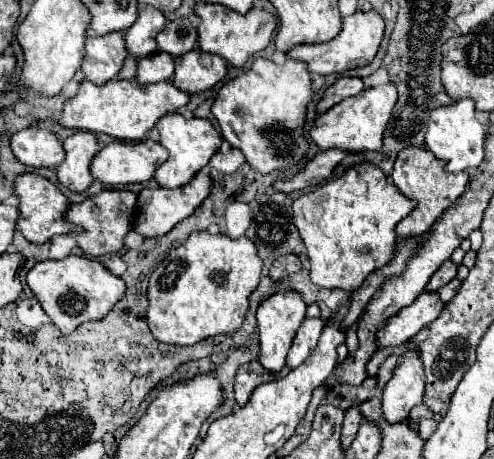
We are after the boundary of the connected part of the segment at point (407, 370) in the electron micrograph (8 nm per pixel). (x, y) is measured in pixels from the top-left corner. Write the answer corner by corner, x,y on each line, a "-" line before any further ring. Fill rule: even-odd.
410,340
404,344
404,352
400,356
400,362
396,364
396,368
392,370
392,378
388,380
384,392
382,392
382,412
384,418
394,424
394,422
404,422
410,414
410,410
416,404
422,404
422,396
424,396
424,366
422,360
418,356
418,346

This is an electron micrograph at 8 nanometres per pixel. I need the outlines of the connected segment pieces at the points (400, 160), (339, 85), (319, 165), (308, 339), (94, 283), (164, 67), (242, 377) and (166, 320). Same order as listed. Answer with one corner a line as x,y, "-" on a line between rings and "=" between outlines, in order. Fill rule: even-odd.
406,148
398,154
394,168
392,168
392,184
406,196
406,198
414,198
418,200
418,206
396,226
396,234
398,238
410,238
410,236
418,236
424,234
426,230
430,230
430,226
440,218
440,214
450,208
466,190
470,174
468,172
446,172
446,162
442,162
440,158
434,158
434,154
430,154
424,148
=
342,76
338,78
324,94
324,98
318,102
318,112
326,112
332,106
336,106
338,102
342,102
344,98
356,96
358,92
364,90
364,82
360,78
352,78
352,76
=
326,150
320,152
312,162
306,164
306,170
298,172
288,182
276,182
274,188
282,192
294,192
294,190
306,190
310,186
318,186
322,180
330,178
334,168
348,156
346,150
=
306,318
302,322
302,326
298,328
298,334
294,336
290,354
286,358
286,364
290,368
296,368
298,364
302,364
312,354
324,326
326,326
326,320
322,320
322,318
=
68,256
64,260
38,262
26,276
30,290
42,304
50,320
60,328
62,334
74,332
88,320
102,320
126,292
122,278
114,276
102,262
86,256
=
156,52
152,56
138,60
138,74
136,80
142,84
164,82
174,76
174,58
166,52
=
258,360
242,364
236,372
236,378
234,378
234,398
236,398
238,406
244,406
248,402
248,398
256,386
270,382
272,378
276,378
276,376
270,374
268,370
264,370
=
194,232
190,234
178,248
170,252
170,256
158,264
150,278
148,286
148,326
152,334
160,342
168,344
184,344
192,346
200,340
212,338
216,334
232,334
236,332
246,316
250,294
258,288
262,272
262,260
258,258
254,242
250,238
228,238
224,234
210,234
210,232

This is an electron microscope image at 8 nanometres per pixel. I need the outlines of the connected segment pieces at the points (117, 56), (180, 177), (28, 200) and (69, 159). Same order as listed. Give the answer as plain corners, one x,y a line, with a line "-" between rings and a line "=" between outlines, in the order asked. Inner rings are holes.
110,32
104,36
88,36
82,70
94,84
106,84
122,70
128,52
124,46
124,32
=
178,112
160,118
156,128
160,132
160,144
166,146
166,150
170,152
164,166
160,166
154,174
154,178
162,188
182,188
182,184
188,184
194,178
194,174
200,172
210,162
210,158
222,144
222,136
216,132
210,120
202,120
202,118
186,120
=
20,174
16,176
14,192
20,198
20,218
18,218
18,230
24,234
26,240
34,244
44,244
52,240
56,234
70,234
70,232
82,232
80,226
68,224
66,212
70,208
70,200
46,178
38,174
=
74,132
64,140
66,160
58,166
58,180
72,192
84,192
94,182
90,162
102,146
92,132

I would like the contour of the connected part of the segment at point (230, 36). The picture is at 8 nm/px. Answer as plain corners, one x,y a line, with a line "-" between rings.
198,2
196,14
202,18
198,26
198,48
226,58
236,68
242,68
252,54
264,50
270,44
270,38
276,30
274,14
270,14
264,8
250,8
246,14
238,14
222,4

